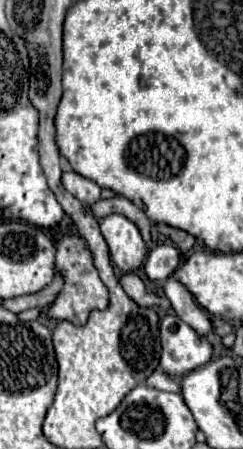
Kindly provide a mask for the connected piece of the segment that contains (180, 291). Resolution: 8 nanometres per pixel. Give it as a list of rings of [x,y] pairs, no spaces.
[[[168,277],[166,283],[164,283],[164,293],[166,297],[170,299],[172,303],[172,309],[176,311],[176,315],[186,321],[190,327],[194,327],[200,335],[206,335],[212,325],[210,325],[210,319],[204,315],[204,311],[196,305],[194,301],[194,295],[180,283],[176,281],[174,277]]]

